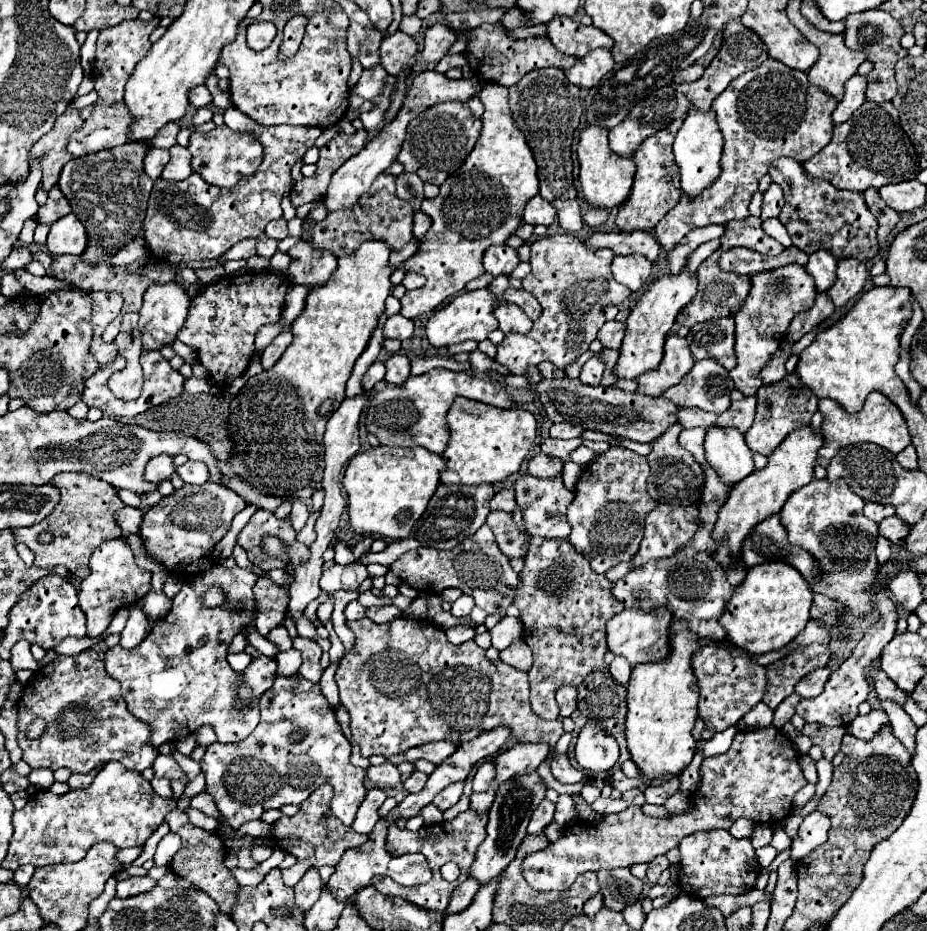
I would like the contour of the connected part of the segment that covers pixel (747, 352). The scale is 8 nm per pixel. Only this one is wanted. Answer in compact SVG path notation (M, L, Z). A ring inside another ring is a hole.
M797 264L781 266L777 270L767 270L765 274L753 274L749 276L749 280L751 280L749 296L735 314L737 366L729 372L729 376L735 382L735 388L745 396L751 396L759 390L759 386L763 384L759 378L759 370L779 348L779 340L787 332L787 326L791 324L793 316L813 306L813 294L815 294L813 278L809 278L807 270Z

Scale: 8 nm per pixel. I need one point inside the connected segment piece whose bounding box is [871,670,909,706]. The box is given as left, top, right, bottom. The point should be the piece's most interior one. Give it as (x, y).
(887, 689)

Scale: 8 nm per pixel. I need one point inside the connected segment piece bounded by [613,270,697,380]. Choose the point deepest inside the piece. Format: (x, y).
(647, 326)

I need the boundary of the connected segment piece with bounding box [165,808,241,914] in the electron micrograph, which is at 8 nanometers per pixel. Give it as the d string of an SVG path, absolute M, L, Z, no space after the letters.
M171 810L167 816L165 816L165 822L169 824L169 830L179 834L181 840L183 840L183 848L173 856L171 860L171 870L185 878L189 884L201 888L203 892L207 892L221 908L223 914L231 914L233 910L233 902L237 902L237 890L241 890L241 886L237 884L235 876L231 874L231 870L225 866L225 846L223 846L223 840L219 838L217 832L209 832L209 830L203 830L203 828L197 828L189 822L187 814L183 810Z

